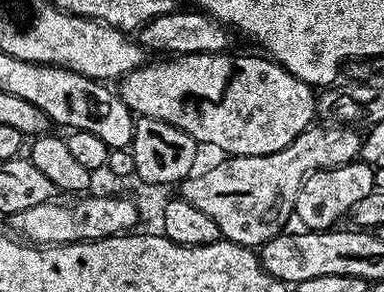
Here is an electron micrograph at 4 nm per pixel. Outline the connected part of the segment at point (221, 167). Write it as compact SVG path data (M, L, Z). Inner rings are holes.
M334 122L323 127L327 128L306 128L293 142L289 142L289 146L285 146L285 150L277 150L273 154L227 156L220 164L188 176L178 185L178 195L213 218L222 239L250 249L261 246L288 227L287 219L292 219L297 194L306 176L320 168L354 164L360 159L364 137L355 133L358 131L354 127Z

